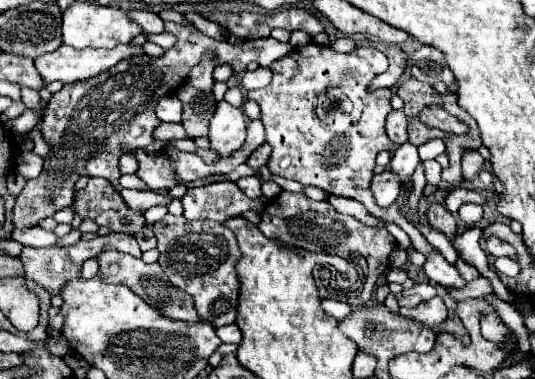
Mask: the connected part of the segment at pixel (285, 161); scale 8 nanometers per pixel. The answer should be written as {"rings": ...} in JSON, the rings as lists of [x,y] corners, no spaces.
{"rings":[[[310,42],[306,46],[294,48],[292,54],[276,60],[270,68],[274,74],[272,82],[266,88],[252,90],[246,94],[250,100],[254,100],[260,106],[262,124],[266,128],[266,142],[272,146],[272,154],[268,160],[270,172],[276,176],[288,178],[288,180],[296,180],[304,186],[322,188],[324,192],[334,194],[334,196],[346,196],[346,198],[360,200],[372,216],[398,224],[410,236],[414,250],[418,250],[420,254],[426,256],[424,272],[432,282],[442,284],[442,286],[464,288],[466,282],[460,278],[458,270],[452,264],[448,264],[444,260],[444,256],[432,244],[428,244],[428,240],[416,230],[416,226],[402,214],[400,206],[392,204],[388,208],[380,208],[370,192],[370,180],[374,176],[374,164],[376,164],[378,152],[382,152],[382,150],[394,152],[396,150],[396,144],[390,142],[390,138],[386,136],[386,130],[384,130],[386,114],[392,110],[392,106],[390,106],[392,94],[390,94],[390,90],[368,92],[368,82],[374,76],[386,72],[388,58],[376,48],[354,48],[348,54],[340,54],[340,52],[334,52],[330,46],[320,46],[320,44]]]}

